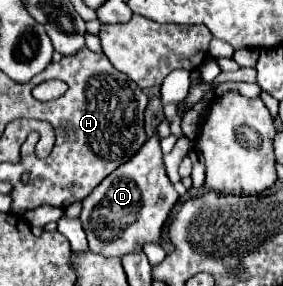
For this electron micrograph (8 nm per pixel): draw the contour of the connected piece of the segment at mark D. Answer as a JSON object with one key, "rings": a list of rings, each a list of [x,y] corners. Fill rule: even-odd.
{"rings":[[[153,136],[141,146],[141,152],[137,152],[137,156],[133,156],[133,160],[121,164],[121,168],[117,168],[117,172],[111,172],[83,200],[83,210],[81,210],[79,218],[81,218],[83,230],[89,240],[89,250],[97,252],[105,258],[123,258],[133,252],[143,252],[145,244],[159,244],[163,226],[177,202],[179,202],[179,194],[173,190],[173,184],[169,182],[165,168],[163,168],[163,154],[161,154],[161,146],[159,146],[159,138]]]}

